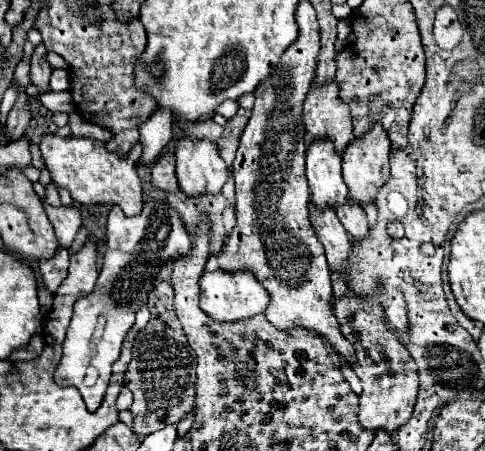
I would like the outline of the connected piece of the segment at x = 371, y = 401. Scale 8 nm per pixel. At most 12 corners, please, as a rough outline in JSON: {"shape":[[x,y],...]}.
{"shape":[[335,299],[357,353],[359,423],[395,433],[413,415],[417,365],[377,301]]}

